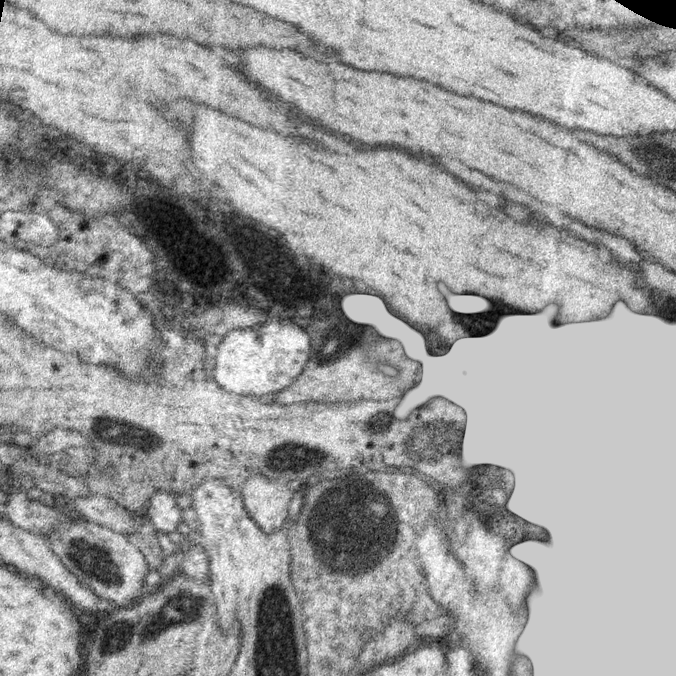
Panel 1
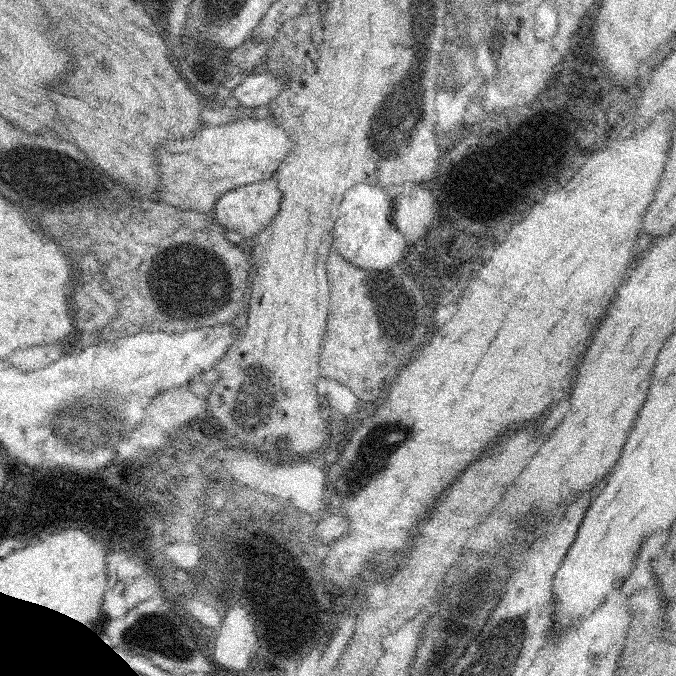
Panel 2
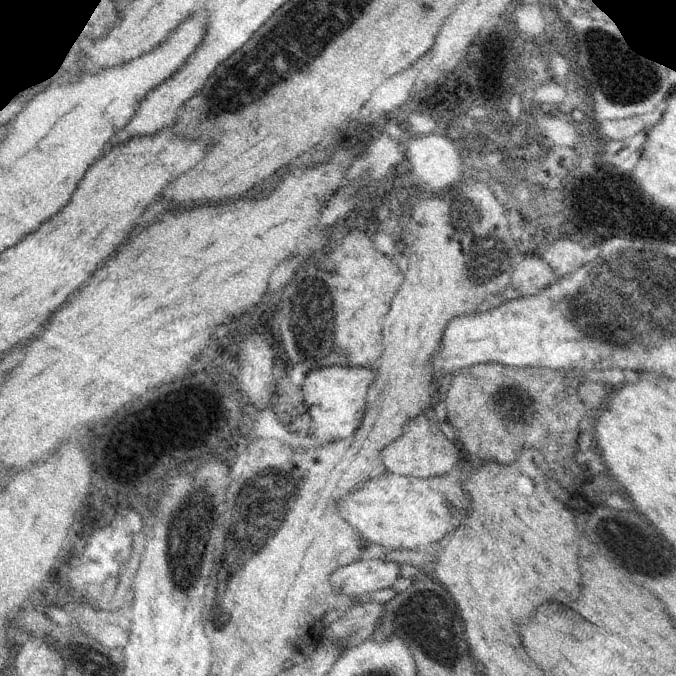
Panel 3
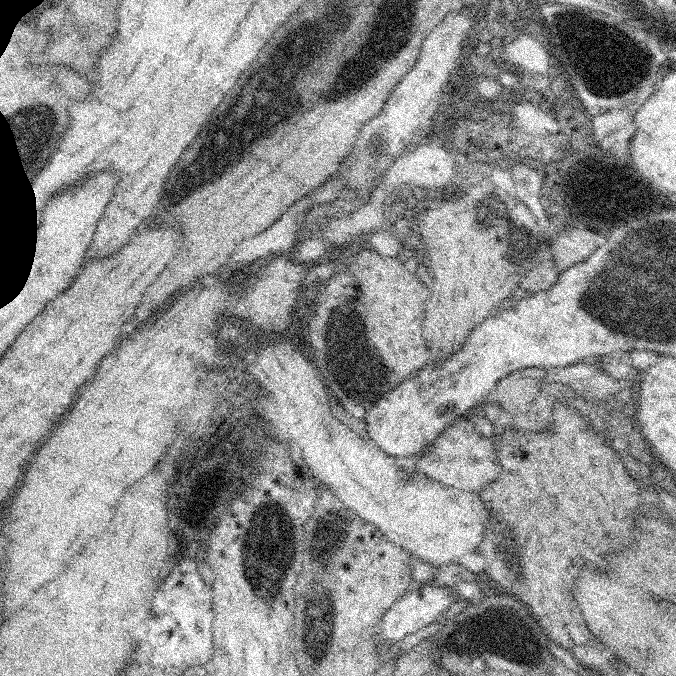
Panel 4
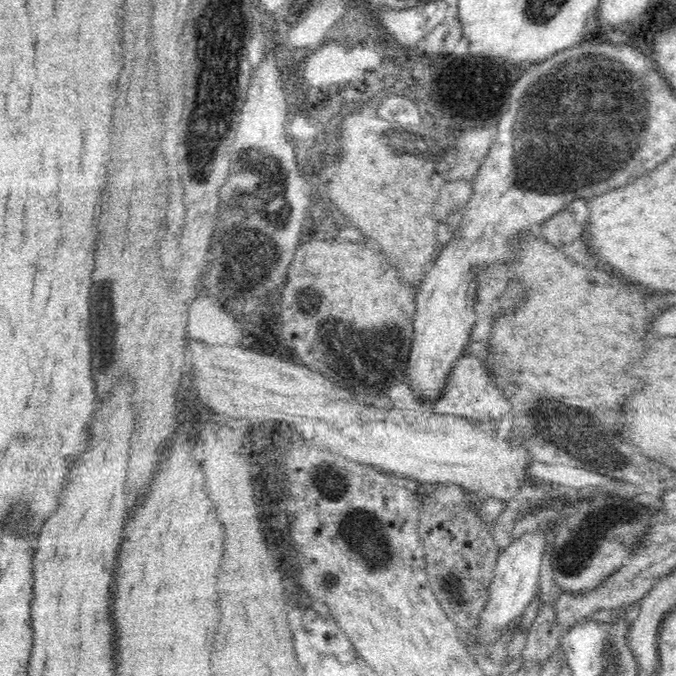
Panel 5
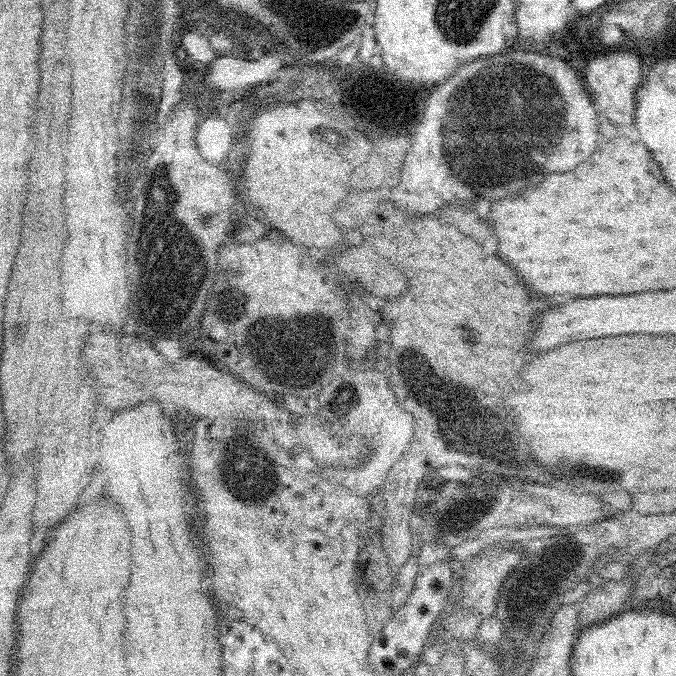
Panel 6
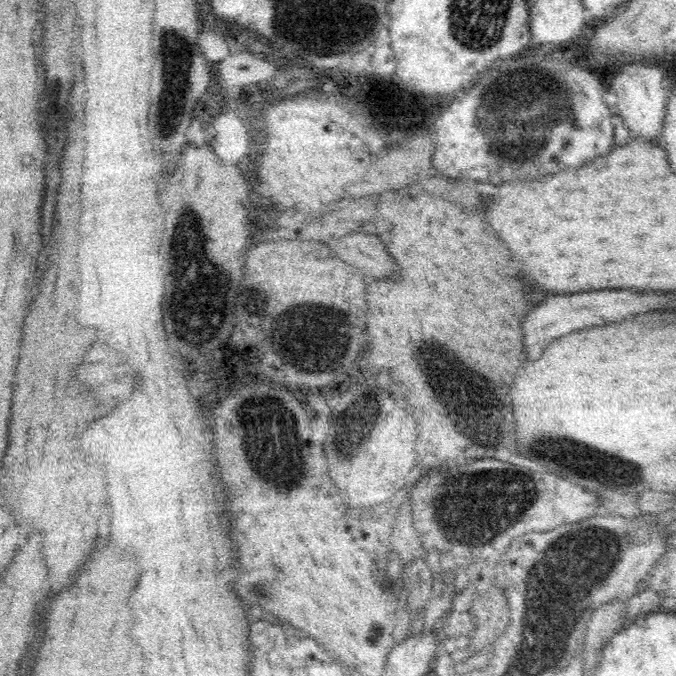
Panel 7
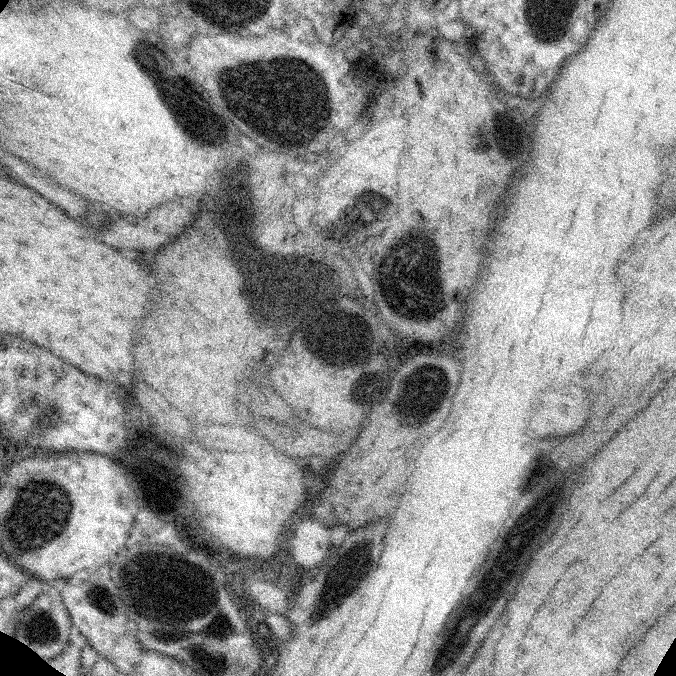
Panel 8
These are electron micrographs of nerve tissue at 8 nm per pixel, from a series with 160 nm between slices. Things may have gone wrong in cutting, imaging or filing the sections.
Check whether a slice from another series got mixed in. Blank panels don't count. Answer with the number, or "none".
none

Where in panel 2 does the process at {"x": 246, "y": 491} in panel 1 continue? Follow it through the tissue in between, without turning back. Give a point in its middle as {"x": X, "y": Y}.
{"x": 248, "y": 210}

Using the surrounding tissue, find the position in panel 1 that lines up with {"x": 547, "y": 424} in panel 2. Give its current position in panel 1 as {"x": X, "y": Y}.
{"x": 427, "y": 146}

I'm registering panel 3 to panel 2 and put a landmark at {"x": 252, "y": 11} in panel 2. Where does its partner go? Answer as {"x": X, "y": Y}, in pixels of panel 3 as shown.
{"x": 382, "y": 650}

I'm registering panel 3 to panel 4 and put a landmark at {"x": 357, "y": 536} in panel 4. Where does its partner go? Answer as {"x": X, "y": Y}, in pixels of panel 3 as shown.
{"x": 285, "y": 502}

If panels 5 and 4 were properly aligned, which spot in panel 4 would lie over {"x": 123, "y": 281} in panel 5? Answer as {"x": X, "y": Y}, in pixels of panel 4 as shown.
{"x": 190, "y": 180}

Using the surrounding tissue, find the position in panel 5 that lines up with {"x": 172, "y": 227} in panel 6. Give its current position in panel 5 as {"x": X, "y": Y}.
{"x": 247, "y": 227}

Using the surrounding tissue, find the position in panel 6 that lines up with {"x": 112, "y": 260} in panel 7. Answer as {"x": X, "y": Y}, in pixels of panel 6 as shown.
{"x": 84, "y": 261}

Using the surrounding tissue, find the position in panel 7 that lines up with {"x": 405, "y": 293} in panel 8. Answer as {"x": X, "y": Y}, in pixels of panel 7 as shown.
{"x": 262, "y": 402}

